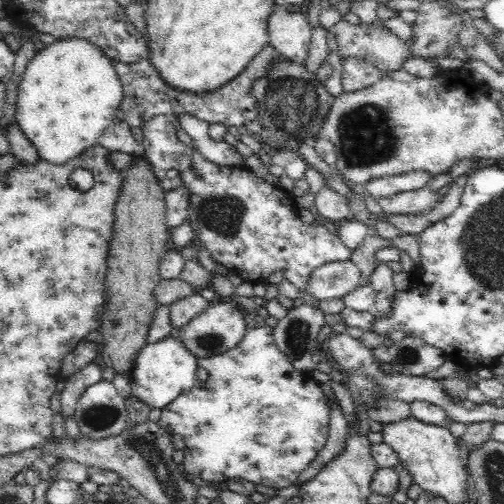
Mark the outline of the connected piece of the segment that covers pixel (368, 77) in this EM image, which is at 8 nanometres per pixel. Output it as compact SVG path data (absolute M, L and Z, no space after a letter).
M346 56L342 60L344 66L342 74L343 92L356 92L382 79L384 73L367 58Z

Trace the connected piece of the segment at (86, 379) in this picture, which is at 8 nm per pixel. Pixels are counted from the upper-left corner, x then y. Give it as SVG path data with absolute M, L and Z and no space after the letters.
M94 363L87 364L84 368L75 372L65 381L60 397L56 400L60 412L64 418L75 415L75 409L82 396L82 392L91 384L96 384L103 379L105 371Z

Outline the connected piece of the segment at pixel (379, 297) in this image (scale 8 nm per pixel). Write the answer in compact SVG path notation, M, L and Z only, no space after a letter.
M376 262L375 270L370 274L370 286L376 296L373 311L380 317L391 314L391 305L394 301L393 295L397 292L393 284L393 271L387 264L388 262Z

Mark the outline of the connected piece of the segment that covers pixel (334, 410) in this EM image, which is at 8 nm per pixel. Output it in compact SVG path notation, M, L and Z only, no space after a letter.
M336 397L328 398L328 404L330 408L328 440L326 440L324 448L318 452L318 456L300 472L300 476L298 476L299 483L313 478L323 466L342 452L345 447L345 434L348 429L347 419Z

